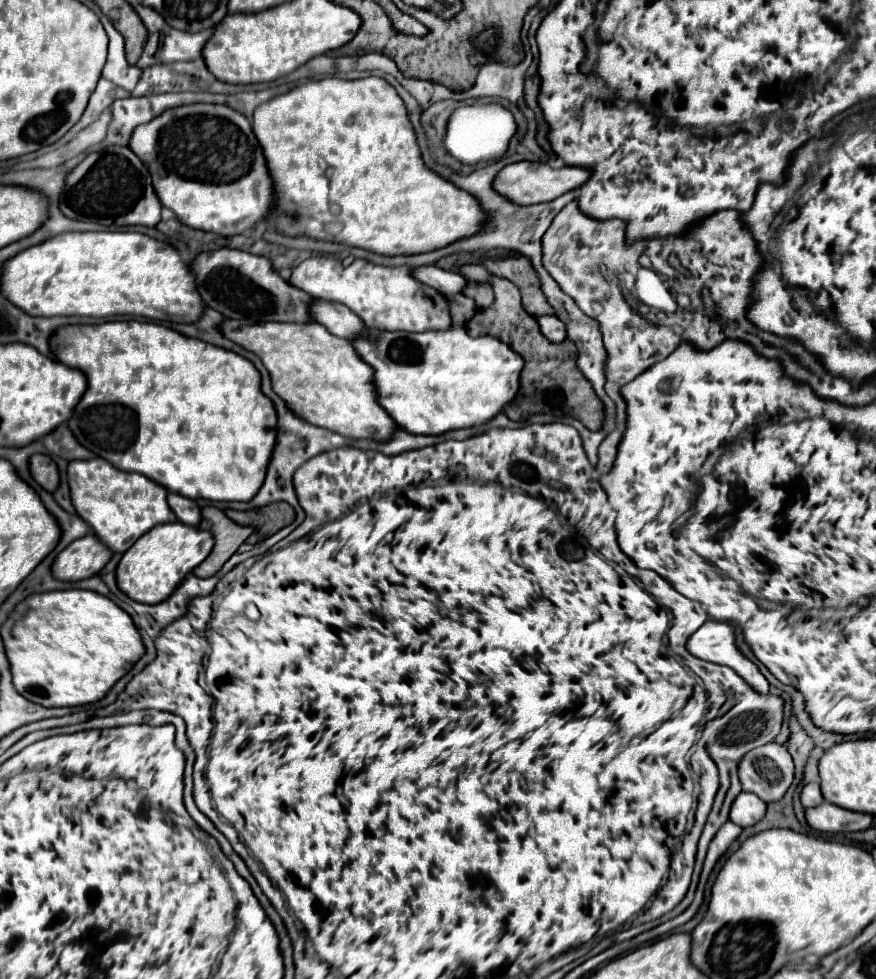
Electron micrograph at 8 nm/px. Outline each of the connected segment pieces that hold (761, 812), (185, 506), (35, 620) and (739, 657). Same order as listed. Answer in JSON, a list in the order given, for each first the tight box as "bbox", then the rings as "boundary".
[{"bbox":[731,792,767,828],"boundary":[[[741,792],[731,806],[731,822],[739,824],[741,828],[749,828],[757,824],[765,816],[765,812],[767,812],[765,802],[761,802],[757,796],[749,792]]]},{"bbox":[167,492,201,526],"boundary":[[[171,492],[167,496],[167,502],[169,502],[169,506],[175,512],[179,522],[183,522],[187,526],[197,526],[201,522],[201,510],[199,510],[197,502],[185,500],[185,496],[177,496],[177,494],[171,494]]]},{"bbox":[1,590,145,708],"boundary":[[[55,590],[25,598],[1,628],[15,690],[45,708],[101,700],[145,654],[133,618],[93,590]]]},{"bbox":[687,620,769,694],"boundary":[[[707,620],[689,638],[687,650],[697,658],[717,662],[717,664],[725,664],[725,666],[733,668],[757,692],[761,692],[761,694],[769,692],[769,682],[765,680],[765,676],[737,648],[737,644],[735,644],[735,628],[729,622]]]}]

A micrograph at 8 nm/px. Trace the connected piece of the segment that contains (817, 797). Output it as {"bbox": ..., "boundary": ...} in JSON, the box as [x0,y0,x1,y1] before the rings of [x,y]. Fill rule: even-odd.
{"bbox":[801,782,823,808],"boundary":[[[809,782],[803,792],[801,792],[801,804],[805,808],[811,808],[811,806],[819,806],[823,802],[823,794],[821,794],[821,788],[819,788],[819,782]]]}

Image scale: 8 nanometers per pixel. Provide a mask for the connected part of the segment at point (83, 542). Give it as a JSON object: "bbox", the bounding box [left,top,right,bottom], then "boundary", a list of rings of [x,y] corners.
{"bbox":[51,534,113,582],"boundary":[[[87,534],[65,548],[53,562],[51,572],[57,580],[77,582],[99,574],[111,560],[113,552],[95,536]]]}

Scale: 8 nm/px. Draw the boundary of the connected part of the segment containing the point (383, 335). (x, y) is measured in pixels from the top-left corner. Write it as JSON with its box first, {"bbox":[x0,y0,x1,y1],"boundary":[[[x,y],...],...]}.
{"bbox":[353,294,525,436],"boundary":[[[463,294],[450,296],[450,309],[453,324],[451,330],[445,332],[373,332],[361,340],[355,340],[353,346],[361,352],[361,358],[367,364],[373,364],[377,372],[377,394],[381,406],[401,424],[403,430],[415,434],[439,436],[451,430],[481,426],[493,420],[497,414],[509,406],[521,388],[521,368],[525,366],[523,358],[513,352],[507,344],[497,338],[471,338],[465,329],[465,323],[470,320],[475,311],[474,301]]]}

